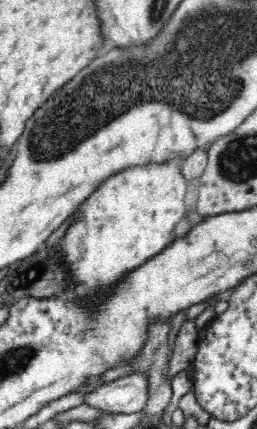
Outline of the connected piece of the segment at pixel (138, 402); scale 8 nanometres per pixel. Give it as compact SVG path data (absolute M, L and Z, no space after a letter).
M149 370L132 372L91 391L84 403L113 413L143 412L149 403L149 377Z

